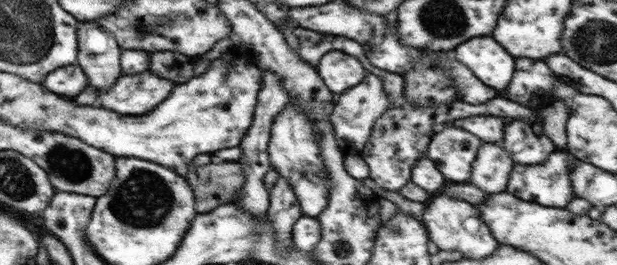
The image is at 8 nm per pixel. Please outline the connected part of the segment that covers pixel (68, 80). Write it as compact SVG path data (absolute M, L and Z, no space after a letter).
M78 64L67 65L50 72L44 85L54 93L75 97L89 86L89 79Z

